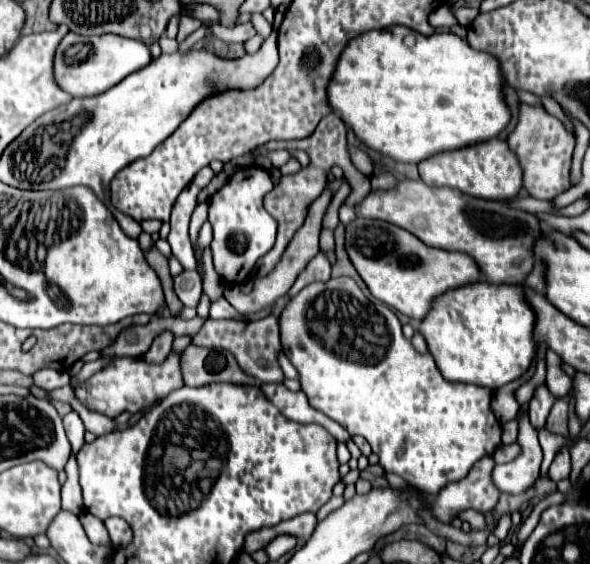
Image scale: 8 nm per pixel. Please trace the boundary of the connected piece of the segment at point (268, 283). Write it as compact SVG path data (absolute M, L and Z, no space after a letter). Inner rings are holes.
M326 187L322 194L310 205L304 224L295 233L289 246L286 248L284 254L282 254L282 260L276 264L274 272L270 272L270 276L264 276L264 278L254 278L254 280L252 280L254 286L252 286L252 292L250 292L250 294L242 294L238 286L230 286L230 284L224 286L224 298L226 298L240 314L248 314L248 316L250 316L250 314L256 314L256 312L260 312L260 310L264 310L264 308L270 308L276 298L284 296L284 294L290 290L290 286L294 284L296 276L306 268L306 264L314 258L314 254L320 251L319 238L322 229L322 220L331 199L332 192Z

